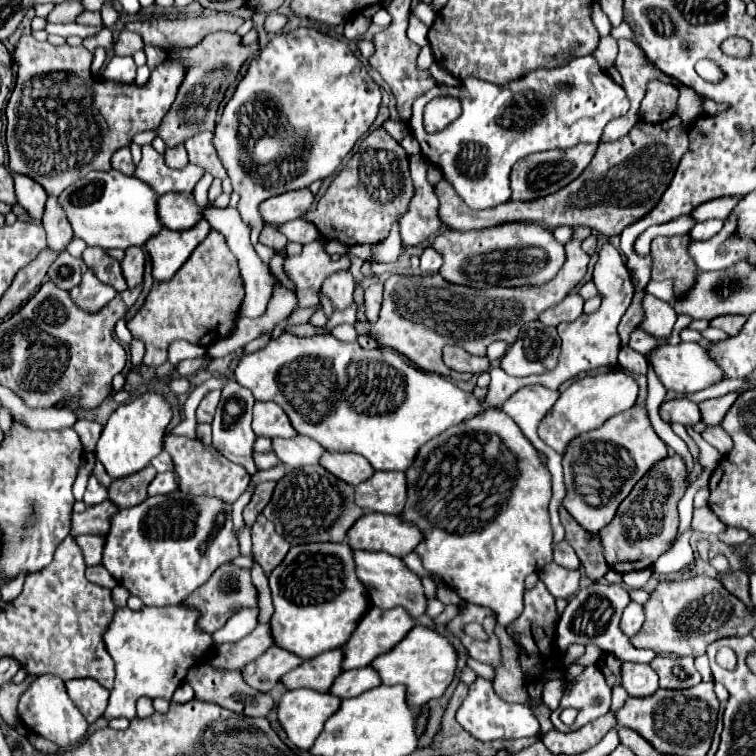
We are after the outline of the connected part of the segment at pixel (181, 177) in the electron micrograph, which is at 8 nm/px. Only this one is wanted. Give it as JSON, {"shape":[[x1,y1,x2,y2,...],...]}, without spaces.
{"shape":[[150,144,142,146,142,160,134,172,136,178,144,180,154,192,192,192,194,184,204,176,204,170,194,164,172,170,164,164,164,156,158,154]]}

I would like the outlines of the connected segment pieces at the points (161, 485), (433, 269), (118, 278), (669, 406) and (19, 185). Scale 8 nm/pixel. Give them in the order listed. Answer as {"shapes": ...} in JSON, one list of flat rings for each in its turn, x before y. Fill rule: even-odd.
{"shapes":[[[164,472,164,474,158,474,152,484,148,486,148,496,156,496,156,494,170,494,178,488,176,484,176,474,174,472]],[[426,248,422,254,420,254,420,270,424,274,436,274,442,266,442,256,432,250,432,248]],[[86,248,82,254,82,260,86,262,88,268,92,268,96,272,96,278,102,280,104,284,116,288,118,292,126,290,126,282,122,280,122,270,120,270,120,262,110,258,102,248]],[[676,398,672,402,662,404,662,418,668,422,680,422,680,424,698,424,700,420,700,408,696,402,688,398]],[[14,174,14,186,16,186,18,204,24,206,32,218,40,220,44,212,44,202,46,202,44,188,36,184,36,180,20,174]]]}

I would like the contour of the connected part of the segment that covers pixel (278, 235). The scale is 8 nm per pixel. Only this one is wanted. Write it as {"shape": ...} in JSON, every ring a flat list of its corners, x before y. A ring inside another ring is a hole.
{"shape":[[264,224,262,232,260,232,260,242,266,244,266,246,270,246,270,248,274,248,276,252,282,250,288,244,286,236,278,230,278,226,272,226,272,224]]}

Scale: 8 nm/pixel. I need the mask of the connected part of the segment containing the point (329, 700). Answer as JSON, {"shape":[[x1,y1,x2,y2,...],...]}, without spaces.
{"shape":[[288,690,278,702,278,720,288,738,304,750,310,750,324,728,324,722,340,708,340,698,330,692]]}

